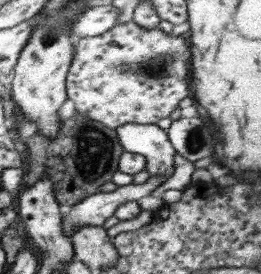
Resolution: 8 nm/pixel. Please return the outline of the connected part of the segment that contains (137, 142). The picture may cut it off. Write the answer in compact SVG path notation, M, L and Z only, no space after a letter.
M134 123L122 124L116 128L118 142L124 151L138 153L145 157L146 172L149 176L154 174L160 174L160 176L168 176L174 170L174 156L175 150L172 148L170 141L167 138L167 134L161 128L156 125L143 124L138 125Z

